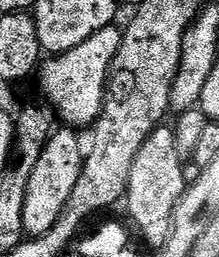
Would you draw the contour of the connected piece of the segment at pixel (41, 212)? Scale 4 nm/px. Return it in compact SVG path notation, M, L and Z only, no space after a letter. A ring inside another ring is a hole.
M53 132L38 159L38 167L34 167L28 180L26 208L22 219L24 232L29 238L42 237L55 227L68 201L74 195L74 187L84 170L85 146L80 146L79 139L72 134L75 132L64 132L68 133Z

